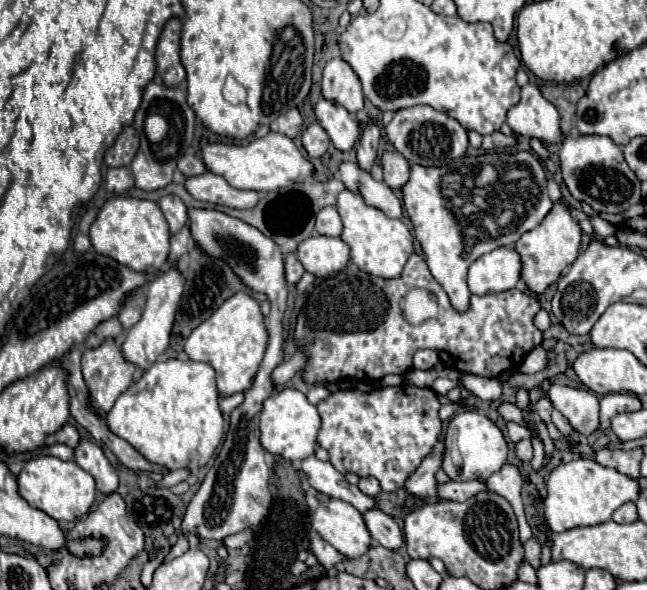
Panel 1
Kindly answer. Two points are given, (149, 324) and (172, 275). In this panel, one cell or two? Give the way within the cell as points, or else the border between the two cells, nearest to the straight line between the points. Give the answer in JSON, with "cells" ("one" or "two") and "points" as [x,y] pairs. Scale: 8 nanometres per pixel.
{"cells":"one","points":[[168,301]]}

